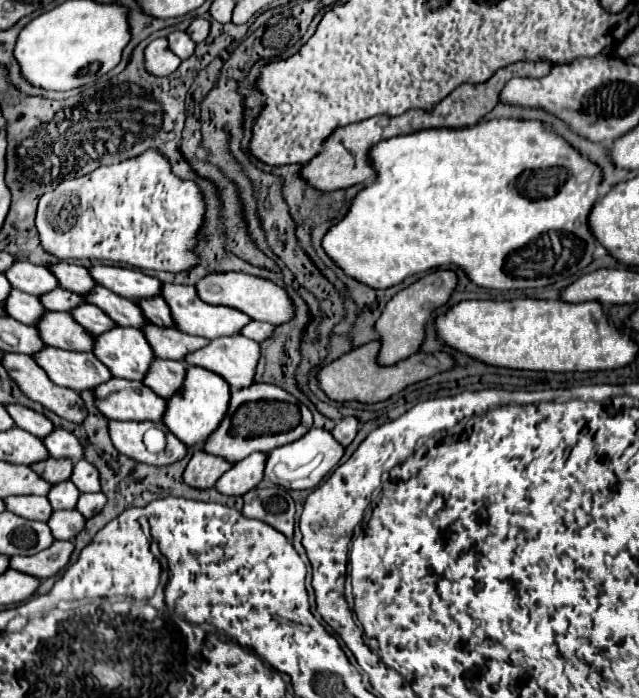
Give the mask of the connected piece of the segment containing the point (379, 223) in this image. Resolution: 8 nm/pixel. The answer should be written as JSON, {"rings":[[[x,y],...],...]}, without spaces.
{"rings":[[[494,118],[494,120],[482,120],[468,128],[438,128],[438,130],[422,130],[418,134],[406,134],[396,136],[390,140],[384,140],[376,144],[370,150],[370,158],[374,162],[374,168],[378,172],[376,180],[368,184],[352,202],[350,212],[344,220],[340,220],[336,226],[328,230],[328,234],[322,240],[322,246],[326,254],[352,278],[372,286],[372,288],[390,288],[400,284],[404,278],[414,276],[418,272],[426,272],[430,268],[456,264],[458,268],[464,268],[472,282],[484,288],[494,290],[524,290],[524,288],[540,288],[550,286],[554,282],[568,276],[574,276],[582,272],[588,264],[594,260],[594,250],[598,246],[598,240],[594,240],[594,232],[590,230],[588,216],[594,204],[598,202],[600,194],[598,188],[604,180],[604,172],[598,164],[590,162],[578,148],[574,148],[566,138],[562,138],[548,122],[540,120],[516,120],[516,118]]]}

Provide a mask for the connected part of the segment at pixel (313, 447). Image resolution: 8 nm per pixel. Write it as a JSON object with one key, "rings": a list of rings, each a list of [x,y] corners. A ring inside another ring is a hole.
{"rings":[[[312,428],[312,430],[310,430],[306,436],[302,436],[298,442],[292,442],[292,444],[286,444],[286,446],[280,446],[280,448],[274,448],[274,450],[268,454],[264,474],[266,474],[268,480],[272,480],[274,484],[284,486],[284,488],[298,488],[298,490],[304,490],[304,488],[316,488],[318,482],[320,482],[320,480],[322,480],[322,478],[324,478],[324,476],[326,476],[326,474],[340,462],[342,456],[344,456],[344,446],[342,446],[340,442],[336,442],[336,438],[332,436],[332,432],[328,432],[328,430],[324,430],[324,428]],[[316,458],[320,458],[320,462],[318,462]],[[280,462],[282,462],[282,464],[288,464],[290,468],[298,468],[298,466],[302,466],[302,464],[312,464],[312,462],[316,462],[318,468],[312,470],[306,478],[288,482],[288,480],[278,478],[276,472],[274,472],[276,464],[280,464]]]}

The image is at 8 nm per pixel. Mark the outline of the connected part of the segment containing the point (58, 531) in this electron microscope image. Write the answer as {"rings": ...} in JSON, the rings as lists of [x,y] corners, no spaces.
{"rings":[[[58,510],[50,516],[48,526],[56,540],[74,540],[86,526],[86,518],[78,510]]]}

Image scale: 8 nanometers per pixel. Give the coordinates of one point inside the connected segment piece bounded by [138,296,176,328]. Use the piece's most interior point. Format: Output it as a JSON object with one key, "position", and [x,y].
{"position":[156,310]}

